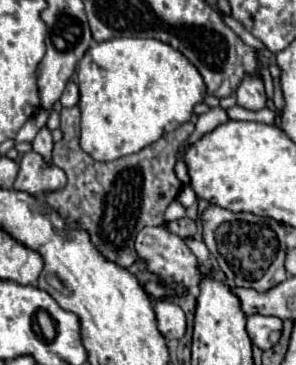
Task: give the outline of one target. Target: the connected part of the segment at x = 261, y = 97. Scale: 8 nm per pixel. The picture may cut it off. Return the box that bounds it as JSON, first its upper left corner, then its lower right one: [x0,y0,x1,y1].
[235,76,267,110]

